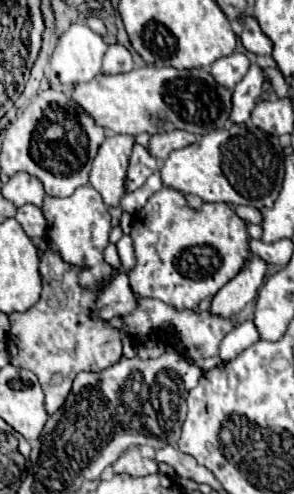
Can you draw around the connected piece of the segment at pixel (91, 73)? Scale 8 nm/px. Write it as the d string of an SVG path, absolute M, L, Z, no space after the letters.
M71 24L67 32L61 34L55 52L49 62L49 72L47 78L51 84L79 84L79 82L89 82L101 72L101 60L105 56L107 44L99 34L95 34L89 26L85 24Z

